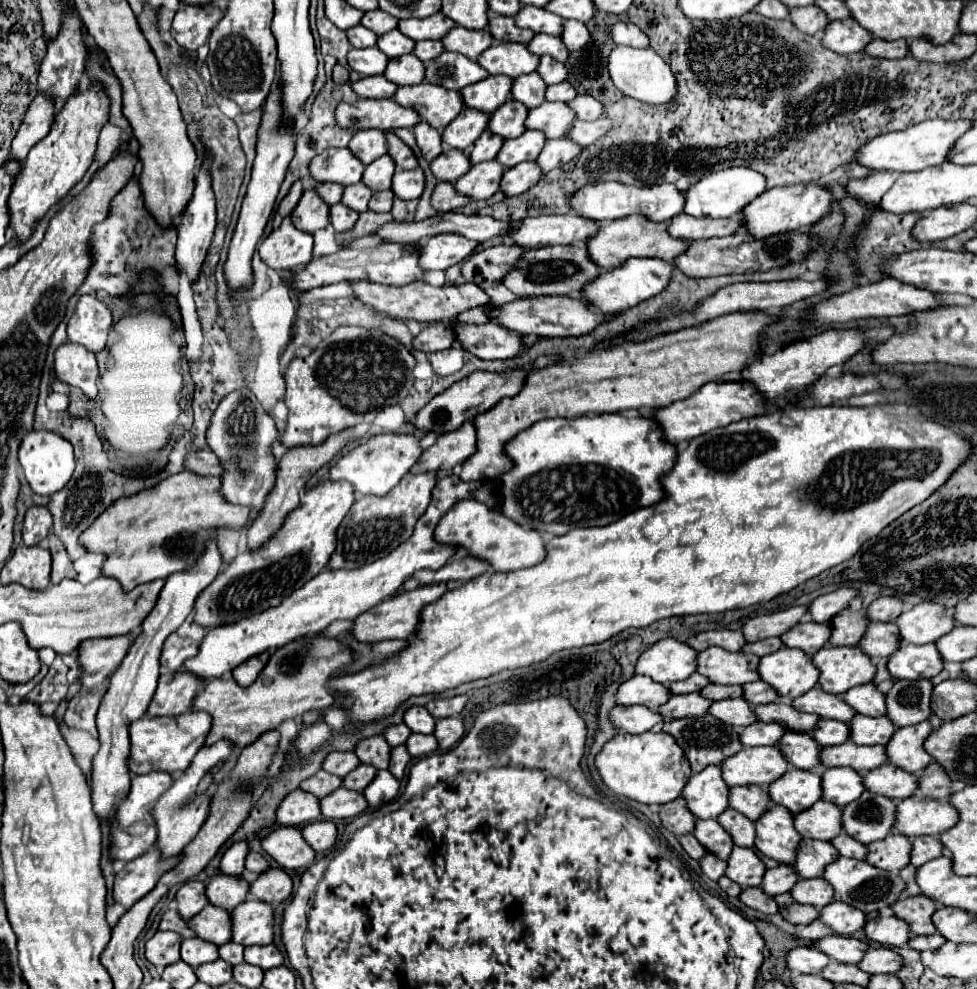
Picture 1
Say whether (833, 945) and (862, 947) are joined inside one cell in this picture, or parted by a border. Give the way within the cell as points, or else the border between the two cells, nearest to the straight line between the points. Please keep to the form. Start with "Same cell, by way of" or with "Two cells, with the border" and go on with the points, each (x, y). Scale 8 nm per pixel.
Same cell, by way of (837, 943)

